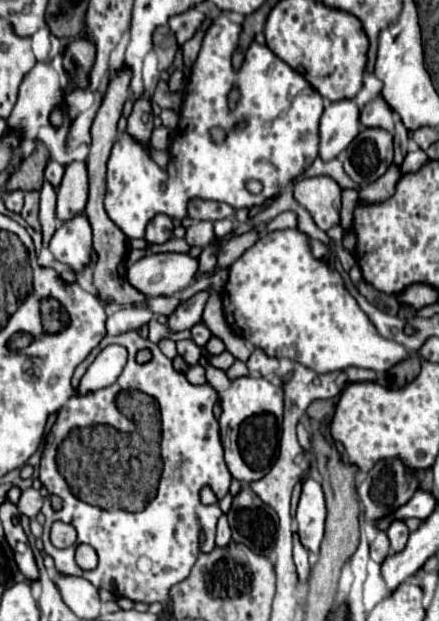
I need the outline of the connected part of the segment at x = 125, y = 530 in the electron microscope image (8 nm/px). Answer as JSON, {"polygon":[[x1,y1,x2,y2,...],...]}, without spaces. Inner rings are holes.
{"polygon":[[127,331,121,335,107,335,103,341,89,353,89,357,77,365,71,379,74,388,79,387,80,381,87,371,87,367,93,363,93,359,111,343,119,343,127,349,129,359,119,375,117,383,97,389,85,395,73,395,65,409,59,411,57,423,53,429,61,429,61,441,69,435,75,427,87,427,95,423,107,423,117,427,119,431,133,431,133,421,125,417,115,417,115,403,117,391,125,389,137,389,145,391,147,395,153,395,159,403,161,416,161,457,163,457,163,475,159,481,159,491,155,499,139,513,127,513,127,511,103,511,99,507,87,505,81,499,77,499,65,479,59,475,55,465,55,451,57,441,49,439,43,457,41,457,41,483,49,491,49,495,57,495,63,499,63,507,55,511,51,507,49,497,45,497,43,503,43,515,45,515,45,531,43,531,43,545,45,553,55,559,55,569,65,575,77,575,85,577,99,589,115,591,117,597,127,597,131,601,143,601,147,605,159,601,163,603,169,597,169,589,183,579,189,577,191,567,195,565,201,547,199,547,199,533,205,533,203,553,211,553,215,549,215,529,217,521,223,515,223,511,217,505,201,505,199,501,199,489,203,485,211,485,215,495,223,499,231,485,229,469,223,461,223,447,219,439,219,421,213,415,213,405,217,401,217,391,209,385,193,385,187,381,187,377,173,369,173,363,169,357,161,353,161,349,149,341,143,339,137,331],[139,349,151,349,153,359,145,365,139,365,135,361,135,353],[55,521,63,521,75,527,77,531,77,543,67,549,57,549,49,541,49,531],[79,543,89,543,97,555,99,565,93,571,83,571,75,563,75,549],[147,559,147,565,145,565]]}

